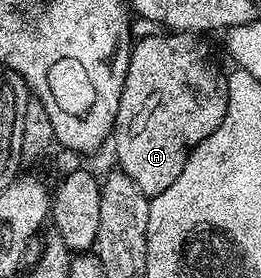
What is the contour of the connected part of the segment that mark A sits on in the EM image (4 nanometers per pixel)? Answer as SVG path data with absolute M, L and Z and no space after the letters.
M160 32L164 34L150 34L147 38L142 38L133 43L130 51L130 63L128 64L128 72L126 73L126 83L124 84L124 92L120 96L120 108L118 115L114 121L114 133L112 135L112 146L114 142L114 154L118 157L121 173L127 174L129 178L136 184L136 188L140 188L148 196L158 195L171 184L176 184L176 176L182 174L184 164L188 160L190 151L194 150L208 136L212 136L212 132L216 132L216 128L220 128L220 124L226 115L226 79L223 71L218 71L216 63L210 59L210 50L201 42L203 40L197 33L179 33L179 32Z

